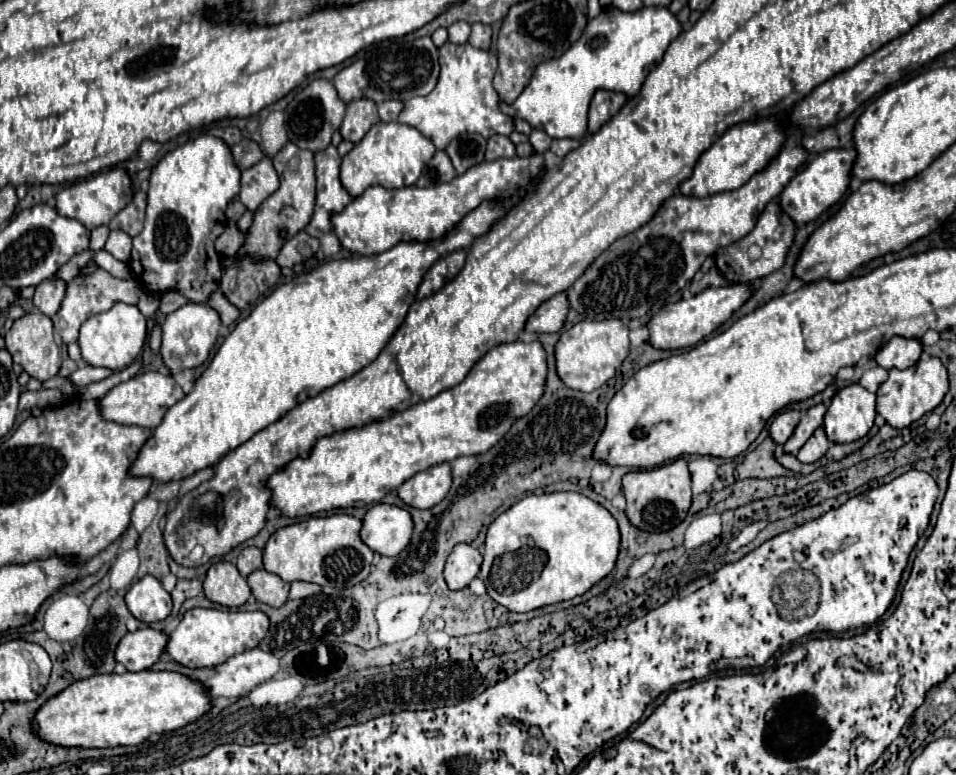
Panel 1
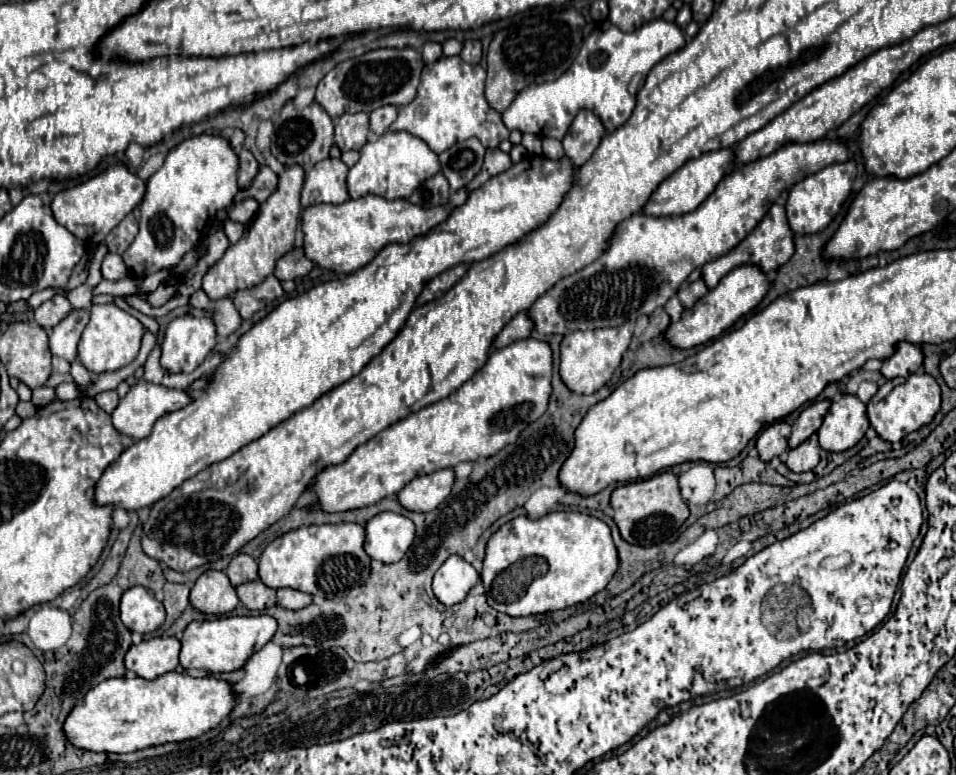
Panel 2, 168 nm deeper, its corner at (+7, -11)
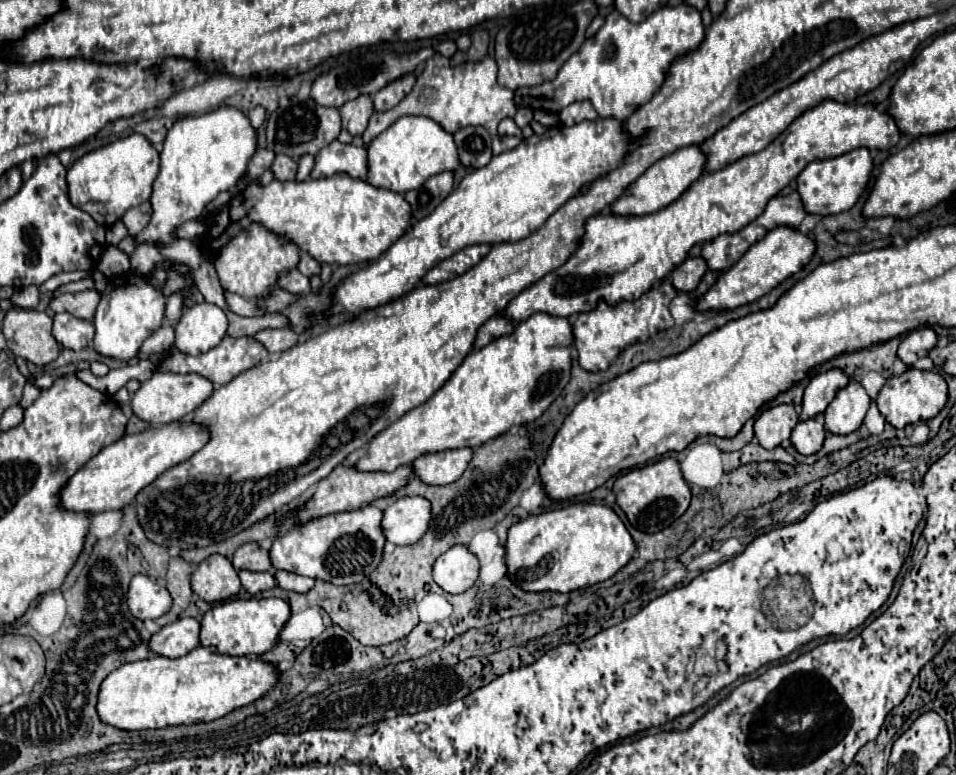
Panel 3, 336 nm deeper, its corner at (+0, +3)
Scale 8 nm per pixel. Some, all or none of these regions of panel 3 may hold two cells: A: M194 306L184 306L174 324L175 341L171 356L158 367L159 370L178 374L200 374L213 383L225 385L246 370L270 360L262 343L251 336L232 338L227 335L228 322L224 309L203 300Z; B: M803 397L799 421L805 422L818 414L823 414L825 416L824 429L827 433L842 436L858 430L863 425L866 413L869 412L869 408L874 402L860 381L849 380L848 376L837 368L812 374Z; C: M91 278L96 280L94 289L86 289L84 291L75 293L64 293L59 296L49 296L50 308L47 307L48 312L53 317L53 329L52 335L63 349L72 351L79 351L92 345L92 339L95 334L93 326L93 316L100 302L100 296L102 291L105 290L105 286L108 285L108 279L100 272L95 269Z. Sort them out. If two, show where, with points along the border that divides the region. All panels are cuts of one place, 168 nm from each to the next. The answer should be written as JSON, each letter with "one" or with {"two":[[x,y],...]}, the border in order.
{"A":{"two":[[226,335],[214,347],[196,355],[190,355],[172,347]]},"B":{"two":[[849,380],[827,404],[823,413]]},"C":{"two":[[52,314],[66,312],[92,321]]}}

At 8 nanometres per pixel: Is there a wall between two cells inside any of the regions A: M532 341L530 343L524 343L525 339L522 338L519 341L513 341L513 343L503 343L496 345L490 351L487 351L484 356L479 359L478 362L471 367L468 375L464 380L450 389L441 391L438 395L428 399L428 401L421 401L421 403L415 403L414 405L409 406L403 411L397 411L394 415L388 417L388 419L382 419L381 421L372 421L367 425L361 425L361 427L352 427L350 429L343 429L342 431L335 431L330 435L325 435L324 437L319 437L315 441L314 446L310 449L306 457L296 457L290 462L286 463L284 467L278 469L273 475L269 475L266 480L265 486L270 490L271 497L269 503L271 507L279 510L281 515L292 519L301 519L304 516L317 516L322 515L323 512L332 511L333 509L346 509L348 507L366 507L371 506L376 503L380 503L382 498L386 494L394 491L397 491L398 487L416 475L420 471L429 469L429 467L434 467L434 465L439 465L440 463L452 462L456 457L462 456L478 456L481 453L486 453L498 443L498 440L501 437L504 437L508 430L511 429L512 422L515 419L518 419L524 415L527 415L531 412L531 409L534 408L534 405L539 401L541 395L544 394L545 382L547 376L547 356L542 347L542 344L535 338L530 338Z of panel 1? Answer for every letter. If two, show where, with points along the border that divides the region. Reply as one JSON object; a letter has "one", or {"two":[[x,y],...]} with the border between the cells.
{"A":"one"}

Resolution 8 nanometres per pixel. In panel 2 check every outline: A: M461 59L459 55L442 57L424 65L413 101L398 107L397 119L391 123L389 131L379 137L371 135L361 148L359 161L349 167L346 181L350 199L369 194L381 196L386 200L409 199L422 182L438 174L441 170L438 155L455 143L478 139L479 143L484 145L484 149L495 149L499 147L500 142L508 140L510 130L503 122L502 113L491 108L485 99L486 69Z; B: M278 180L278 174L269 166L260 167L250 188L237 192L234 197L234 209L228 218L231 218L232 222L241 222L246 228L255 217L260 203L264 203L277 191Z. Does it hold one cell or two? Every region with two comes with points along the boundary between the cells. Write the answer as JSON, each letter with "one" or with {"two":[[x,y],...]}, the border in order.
{"A":{"two":[[389,130],[408,131],[420,137],[438,154]]},"B":{"two":[[259,203],[254,198],[248,197],[234,204]]}}

